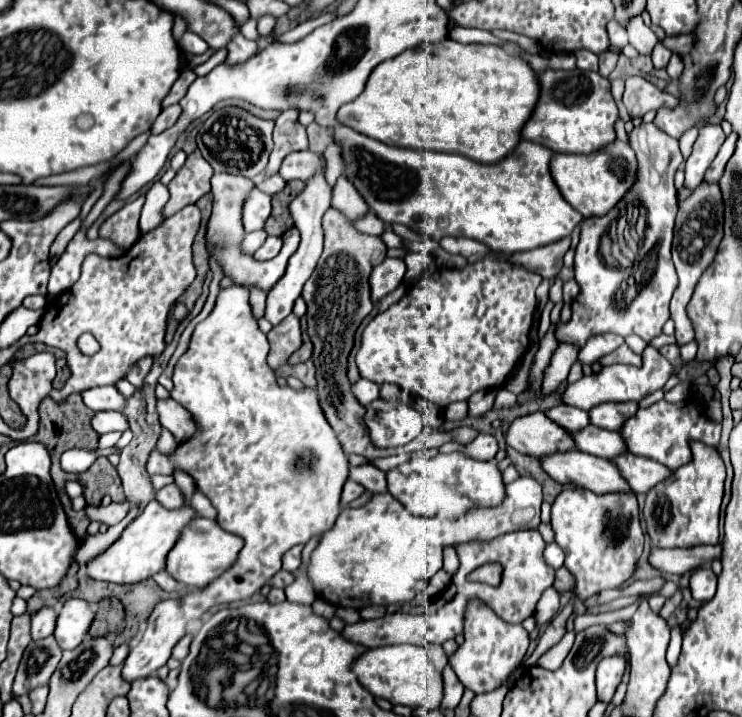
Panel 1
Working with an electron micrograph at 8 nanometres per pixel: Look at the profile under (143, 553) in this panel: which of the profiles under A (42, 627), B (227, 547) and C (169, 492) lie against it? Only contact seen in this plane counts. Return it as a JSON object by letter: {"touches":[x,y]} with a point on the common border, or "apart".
{"A":"apart","B":{"touches":[177,540]},"C":{"touches":[166,506]}}

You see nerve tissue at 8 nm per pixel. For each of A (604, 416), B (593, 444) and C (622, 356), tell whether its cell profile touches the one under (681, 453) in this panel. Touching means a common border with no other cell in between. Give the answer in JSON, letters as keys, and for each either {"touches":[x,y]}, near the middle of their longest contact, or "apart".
{"A":{"touches":[631,416]},"B":{"touches":[624,440]},"C":"apart"}

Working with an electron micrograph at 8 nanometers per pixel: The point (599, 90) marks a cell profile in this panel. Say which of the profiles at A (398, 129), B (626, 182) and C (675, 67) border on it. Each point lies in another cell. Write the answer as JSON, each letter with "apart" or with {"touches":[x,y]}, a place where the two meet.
{"A":{"touches":[534,108]},"B":{"touches":[586,153]},"C":"apart"}

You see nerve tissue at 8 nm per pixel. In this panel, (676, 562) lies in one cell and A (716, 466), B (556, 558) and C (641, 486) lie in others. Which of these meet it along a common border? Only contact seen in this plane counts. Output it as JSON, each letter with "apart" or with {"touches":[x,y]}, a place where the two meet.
{"A":{"touches":[685,548]},"B":"apart","C":"apart"}

